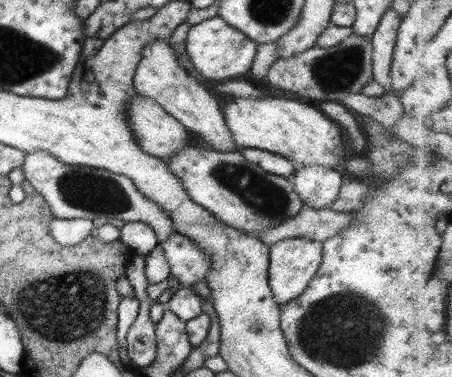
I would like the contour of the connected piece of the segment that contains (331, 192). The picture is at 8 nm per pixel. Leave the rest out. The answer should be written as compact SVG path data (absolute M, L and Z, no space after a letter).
M321 165L300 166L289 177L303 206L327 208L337 198L343 174Z

